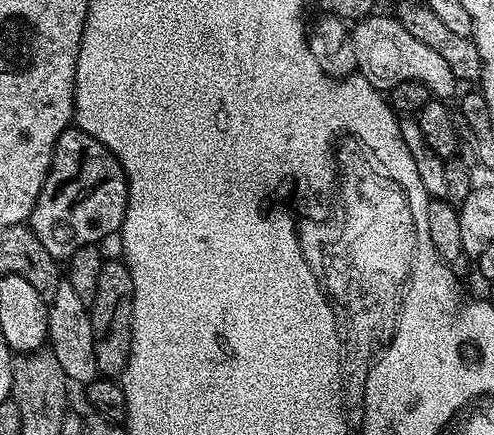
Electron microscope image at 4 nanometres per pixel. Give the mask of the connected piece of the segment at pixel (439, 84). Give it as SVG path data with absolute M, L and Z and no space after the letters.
M378 16L363 17L350 30L350 42L352 47L356 47L357 72L372 83L374 90L388 91L400 83L415 81L437 100L449 102L450 97L457 98L460 93L459 79L452 75L452 67L448 67L442 56L432 51L432 47L420 43L420 39L414 38L409 31L404 31L397 16Z

